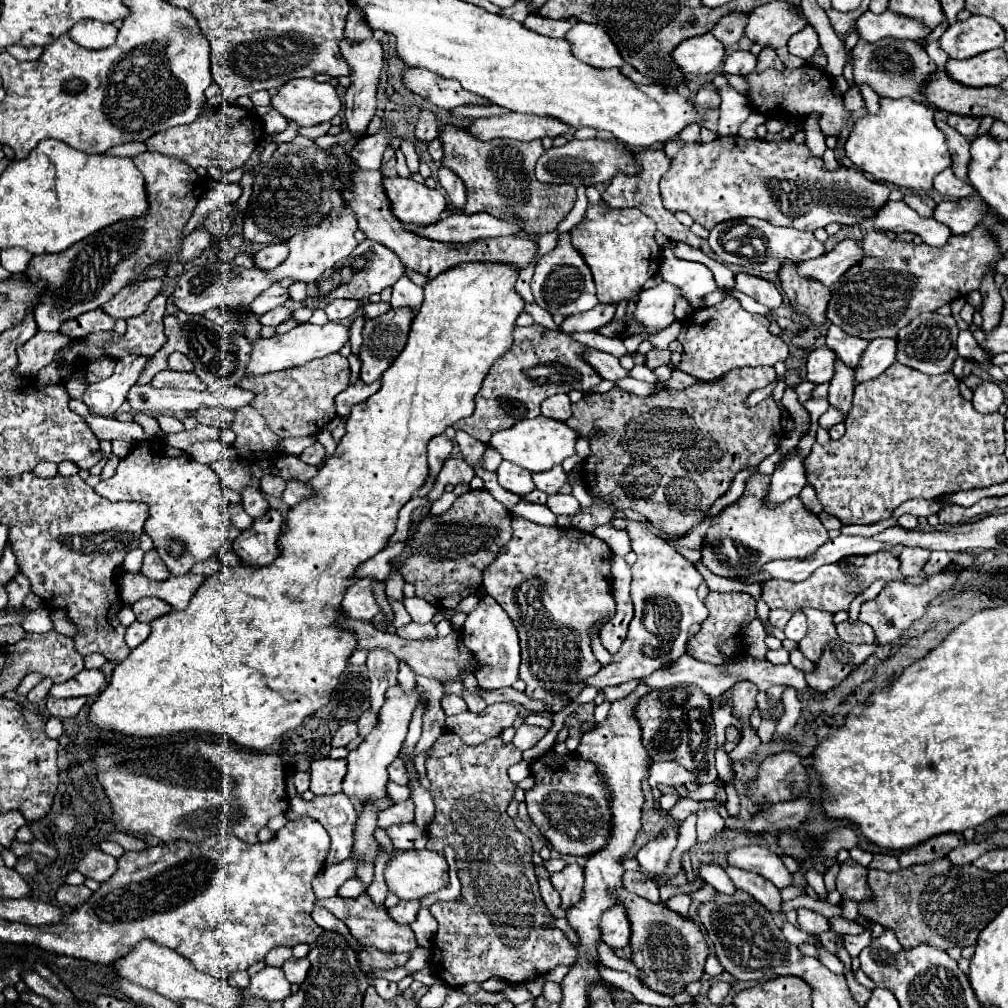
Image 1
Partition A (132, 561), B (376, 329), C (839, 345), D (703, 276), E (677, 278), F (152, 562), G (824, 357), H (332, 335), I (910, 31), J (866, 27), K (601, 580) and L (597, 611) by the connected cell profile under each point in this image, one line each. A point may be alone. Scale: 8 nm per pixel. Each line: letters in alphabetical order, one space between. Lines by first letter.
A
B
C
D E
F
G
H
I J
K L

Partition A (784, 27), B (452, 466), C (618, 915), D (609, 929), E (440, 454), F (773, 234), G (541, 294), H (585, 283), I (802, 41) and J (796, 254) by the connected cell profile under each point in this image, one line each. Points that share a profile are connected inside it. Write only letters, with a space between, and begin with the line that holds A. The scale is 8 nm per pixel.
A
B
C D
E
F J
G H
I

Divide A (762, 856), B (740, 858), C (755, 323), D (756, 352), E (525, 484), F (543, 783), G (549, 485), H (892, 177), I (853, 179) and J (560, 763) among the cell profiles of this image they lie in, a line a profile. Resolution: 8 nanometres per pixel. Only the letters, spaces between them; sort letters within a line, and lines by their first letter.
A B
C D
E
F J
G
H
I

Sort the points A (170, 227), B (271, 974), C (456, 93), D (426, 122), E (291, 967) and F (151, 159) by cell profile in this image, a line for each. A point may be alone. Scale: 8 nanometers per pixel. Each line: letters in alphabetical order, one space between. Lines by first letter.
A F
B
C
D
E

